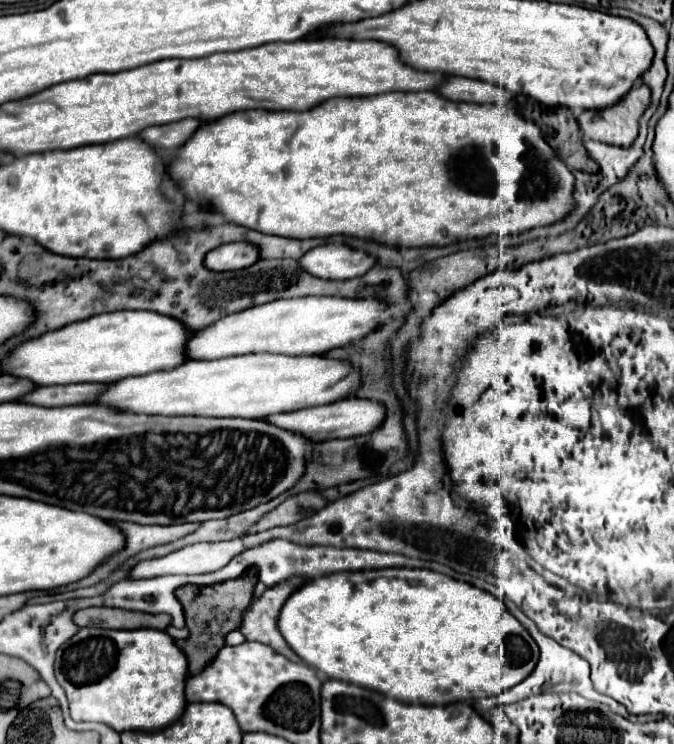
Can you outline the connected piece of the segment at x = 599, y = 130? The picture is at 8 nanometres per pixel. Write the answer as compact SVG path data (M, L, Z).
M636 84L612 108L592 112L584 110L578 116L578 126L590 140L628 146L638 136L638 118L646 110L648 100L650 100L650 88L646 84Z

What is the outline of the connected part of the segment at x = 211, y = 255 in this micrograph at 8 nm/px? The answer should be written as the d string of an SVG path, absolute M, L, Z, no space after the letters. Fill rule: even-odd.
M224 244L206 254L204 264L210 270L224 272L224 270L240 270L248 268L258 260L258 248L254 244Z

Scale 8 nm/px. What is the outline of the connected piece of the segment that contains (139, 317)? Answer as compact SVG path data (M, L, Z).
M120 310L98 314L20 344L2 362L2 374L28 378L38 386L76 382L112 384L128 376L178 368L186 362L186 340L192 334L180 320L158 312Z

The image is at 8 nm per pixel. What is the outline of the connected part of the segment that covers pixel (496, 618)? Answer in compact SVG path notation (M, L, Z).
M388 568L388 570L362 570L362 572L338 572L328 574L316 580L306 582L300 590L296 590L282 606L278 628L288 642L288 646L310 666L324 672L328 678L352 682L364 688L372 688L376 692L382 692L390 698L396 698L400 702L410 704L450 704L466 698L484 698L484 696L498 696L504 690L520 684L524 678L530 676L538 662L538 646L532 640L532 636L526 632L526 628L508 612L506 604L498 600L494 594L480 590L476 586L470 586L468 582L454 580L446 574L434 572L434 570L418 570L418 568Z

